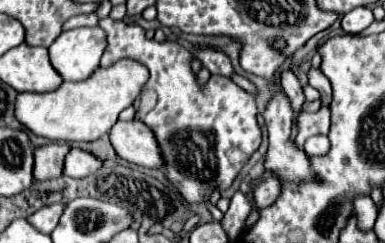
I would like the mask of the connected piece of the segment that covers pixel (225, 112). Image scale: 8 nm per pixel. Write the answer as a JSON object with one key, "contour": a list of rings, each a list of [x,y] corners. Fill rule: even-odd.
{"contour":[[[112,18],[100,20],[100,26],[108,34],[108,48],[102,56],[100,66],[110,66],[122,58],[132,58],[142,62],[150,70],[150,80],[146,82],[144,90],[156,92],[156,104],[152,106],[152,110],[148,110],[142,116],[142,122],[146,122],[156,134],[156,140],[164,154],[164,172],[168,180],[180,190],[180,194],[188,202],[204,202],[208,200],[212,190],[220,190],[220,192],[226,190],[262,142],[262,132],[256,122],[258,110],[256,110],[254,96],[242,90],[240,86],[236,86],[232,78],[224,78],[224,76],[210,76],[206,86],[198,86],[196,74],[192,74],[190,70],[190,60],[192,60],[190,52],[184,46],[180,46],[176,40],[164,40],[164,42],[148,40],[142,26],[126,24],[122,20],[112,20]]]}

